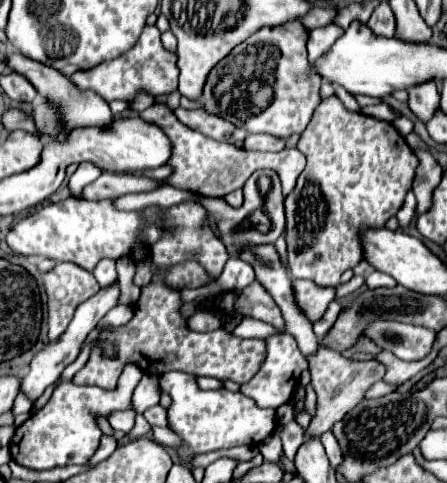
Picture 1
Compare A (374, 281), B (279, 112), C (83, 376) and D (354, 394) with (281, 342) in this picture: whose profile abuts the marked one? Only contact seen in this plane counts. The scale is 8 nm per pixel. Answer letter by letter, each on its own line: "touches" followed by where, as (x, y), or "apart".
A: apart
B: apart
C: touches (259, 366)
D: touches (307, 361)

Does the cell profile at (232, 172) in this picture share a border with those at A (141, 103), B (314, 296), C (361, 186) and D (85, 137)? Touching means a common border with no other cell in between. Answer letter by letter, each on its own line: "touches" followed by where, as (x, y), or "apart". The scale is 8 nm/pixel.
A: touches (147, 107)
B: apart
C: touches (301, 170)
D: touches (161, 131)

